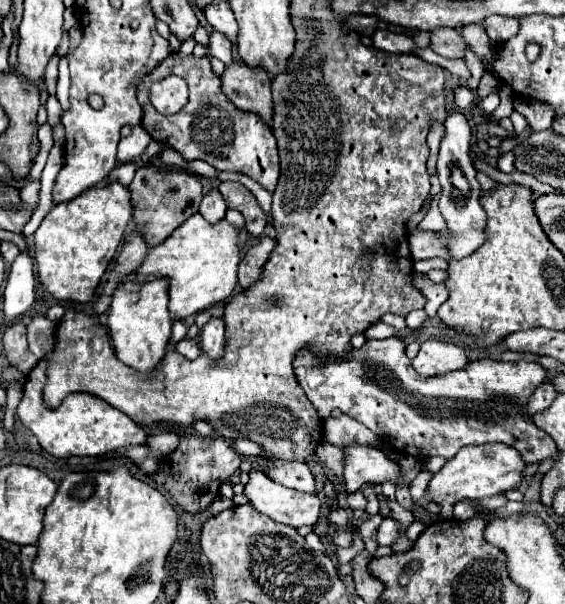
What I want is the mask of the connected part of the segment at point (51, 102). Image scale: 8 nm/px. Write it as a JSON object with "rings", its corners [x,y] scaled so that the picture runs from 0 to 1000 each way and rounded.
{"rings":[[[85,157],[85,171],[81,171],[81,184],[85,184],[85,200],[88,207],[96,207],[110,187],[106,180],[106,167],[99,164],[99,157]]]}

